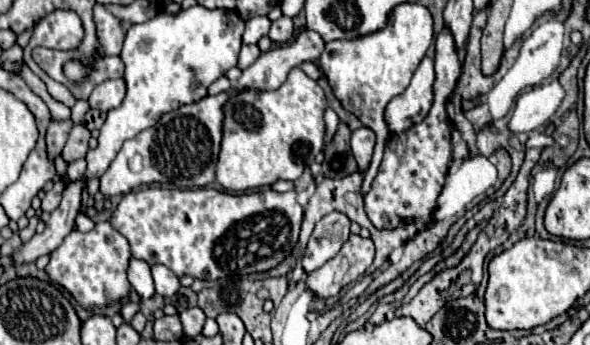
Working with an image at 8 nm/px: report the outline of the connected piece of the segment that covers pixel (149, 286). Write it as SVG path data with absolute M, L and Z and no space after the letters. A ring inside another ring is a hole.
M133 257L131 265L129 265L129 271L127 271L127 277L129 277L133 289L141 295L141 299L151 299L155 295L151 269L145 261L139 261L139 259Z

